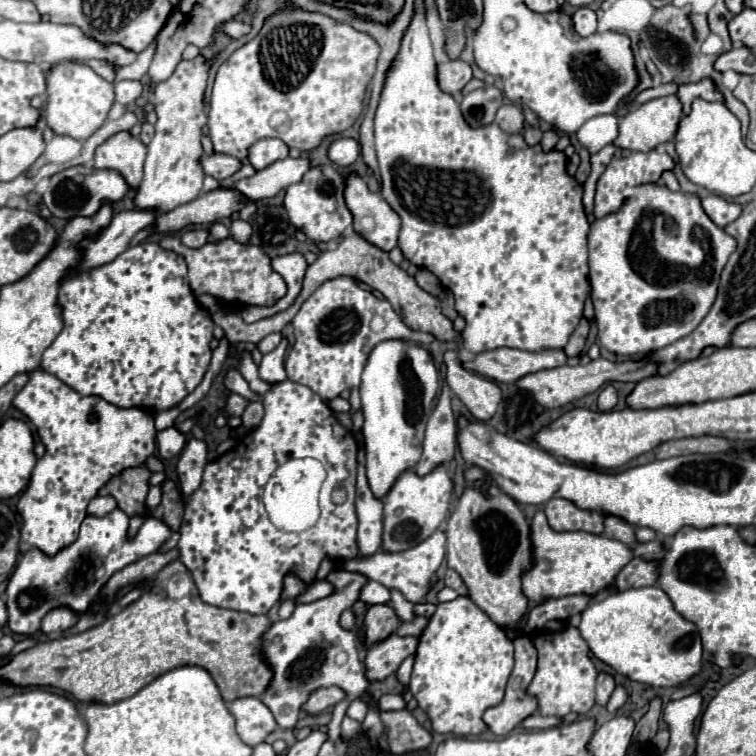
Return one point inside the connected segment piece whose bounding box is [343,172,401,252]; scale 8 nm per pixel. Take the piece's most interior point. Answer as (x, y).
(373, 218)

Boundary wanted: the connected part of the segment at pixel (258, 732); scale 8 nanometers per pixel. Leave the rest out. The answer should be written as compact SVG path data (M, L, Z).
M255 696L237 698L229 702L227 708L235 716L239 738L249 746L257 746L265 742L265 738L277 728L271 710Z

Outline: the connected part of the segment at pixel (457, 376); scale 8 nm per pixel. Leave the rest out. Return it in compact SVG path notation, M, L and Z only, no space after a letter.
M455 350L445 354L445 364L447 364L447 382L453 394L461 398L461 402L469 408L473 418L477 420L491 418L491 414L495 414L502 400L500 387L483 376L467 372L461 366L461 360Z

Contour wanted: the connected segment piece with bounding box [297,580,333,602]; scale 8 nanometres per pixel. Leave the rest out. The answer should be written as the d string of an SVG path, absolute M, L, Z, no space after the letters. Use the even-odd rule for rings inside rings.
M317 580L305 594L301 594L297 598L297 602L315 602L319 598L325 598L333 592L333 586L327 582L327 580Z

